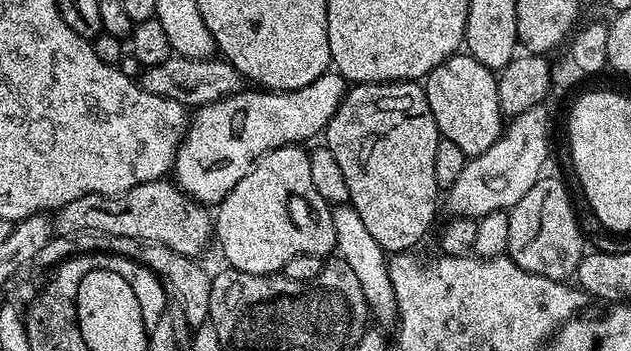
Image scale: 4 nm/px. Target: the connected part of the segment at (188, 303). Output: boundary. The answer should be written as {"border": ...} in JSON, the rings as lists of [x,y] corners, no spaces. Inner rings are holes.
{"border":[[[85,230],[79,234],[58,234],[40,248],[37,261],[59,264],[68,258],[74,258],[79,254],[112,253],[116,256],[130,257],[152,270],[168,287],[169,297],[182,309],[186,322],[190,328],[207,325],[210,316],[210,301],[212,300],[212,284],[210,283],[211,271],[206,271],[201,266],[201,261],[184,256],[180,252],[174,252],[159,242],[140,240],[136,236],[112,236],[104,232],[92,232]]]}

